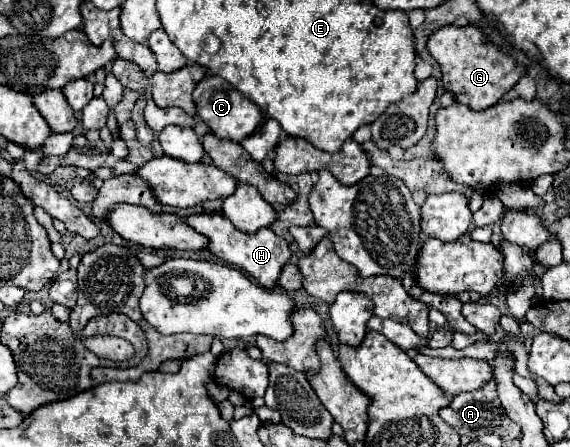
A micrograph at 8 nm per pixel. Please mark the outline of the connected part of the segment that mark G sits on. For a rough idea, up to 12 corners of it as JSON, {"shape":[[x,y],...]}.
{"shape":[[477,25],[427,49],[457,103],[483,111],[527,73]]}

